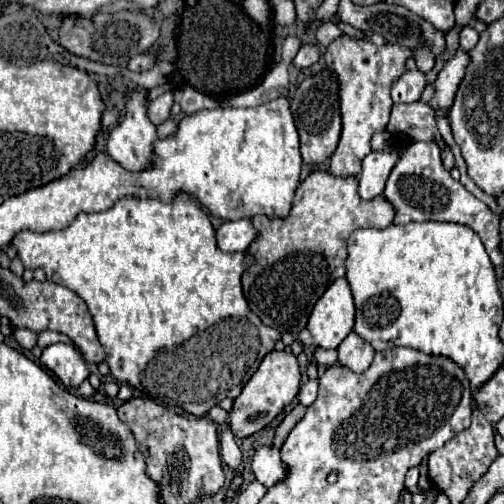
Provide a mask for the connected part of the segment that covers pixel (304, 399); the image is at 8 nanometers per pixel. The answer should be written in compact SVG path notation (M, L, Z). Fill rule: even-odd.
M309 380L307 384L303 384L301 386L301 392L299 392L299 402L301 404L311 404L313 400L315 400L315 396L317 396L317 380Z

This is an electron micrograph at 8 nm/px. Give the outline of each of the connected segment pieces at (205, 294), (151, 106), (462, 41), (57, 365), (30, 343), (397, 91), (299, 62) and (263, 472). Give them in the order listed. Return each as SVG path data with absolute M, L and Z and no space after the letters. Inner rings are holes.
M185 192L175 194L173 202L161 202L159 198L137 198L137 196L125 196L119 202L115 202L113 208L103 210L103 212L81 212L77 218L63 230L47 230L47 232L33 232L33 230L21 230L15 234L11 240L13 246L17 248L17 256L25 264L25 268L43 268L47 274L47 280L55 284L63 284L69 290L77 292L85 302L87 308L93 316L95 330L99 336L99 342L103 344L103 350L107 354L107 364L117 382L127 382L133 388L145 392L149 398L153 398L159 404L165 406L179 406L187 414L193 416L203 416L207 414L213 406L217 406L223 398L237 398L241 394L241 384L249 372L249 376L255 374L259 368L263 356L275 348L275 342L281 338L281 332L275 328L265 326L251 310L249 304L243 296L241 290L241 274L245 272L250 264L255 264L253 256L247 256L247 252L227 253L221 252L217 246L215 238L215 228L211 224L211 218L203 208L199 206L197 200L187 196Z
M163 92L159 98L151 100L147 104L147 116L149 120L159 126L161 122L165 122L169 118L169 112L171 112L171 106L173 106L173 92Z
M469 25L463 27L463 30L459 34L459 45L463 50L471 50L478 40L479 34Z
M51 344L41 354L41 364L49 368L65 388L75 388L89 378L87 362L73 344Z
M15 330L15 340L19 342L21 348L25 350L31 350L35 346L35 340L37 340L37 334L31 332L31 330Z
M419 70L405 72L391 88L391 98L395 104L409 104L421 100L421 92L425 88L425 74Z
M303 44L297 52L297 56L293 58L293 66L297 68L309 68L313 62L317 62L319 58L319 48L317 44Z
M259 446L253 454L251 470L265 488L271 488L287 478L287 464L283 464L281 450L277 446Z

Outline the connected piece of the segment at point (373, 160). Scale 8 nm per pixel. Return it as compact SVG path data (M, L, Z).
M399 144L391 146L391 150L371 152L365 156L363 172L359 176L359 194L363 200L371 200L383 194L387 176L391 174L391 168L397 164L399 156Z

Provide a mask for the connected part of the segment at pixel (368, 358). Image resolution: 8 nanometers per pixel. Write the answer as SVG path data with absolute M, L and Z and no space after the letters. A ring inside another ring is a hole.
M351 332L337 348L339 352L339 364L353 370L353 372L365 372L375 356L375 350L367 340L363 340L357 332Z

